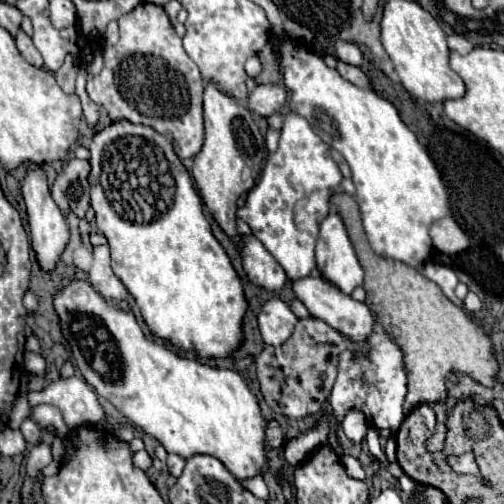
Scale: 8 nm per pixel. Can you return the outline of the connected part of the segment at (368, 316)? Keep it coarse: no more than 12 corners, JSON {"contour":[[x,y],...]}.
{"contour":[[324,278],[294,282],[314,318],[366,342],[374,318],[364,302]]}

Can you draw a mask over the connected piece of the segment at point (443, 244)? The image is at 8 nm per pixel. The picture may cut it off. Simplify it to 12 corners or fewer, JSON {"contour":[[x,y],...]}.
{"contour":[[452,218],[430,226],[434,248],[458,254],[468,248],[468,236]]}

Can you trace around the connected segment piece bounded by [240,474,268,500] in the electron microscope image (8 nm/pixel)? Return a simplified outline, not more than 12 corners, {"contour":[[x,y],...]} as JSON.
{"contour":[[260,474],[240,482],[258,498],[268,498],[268,488]]}

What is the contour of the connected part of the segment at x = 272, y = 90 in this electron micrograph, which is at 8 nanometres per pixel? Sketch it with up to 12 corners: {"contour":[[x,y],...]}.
{"contour":[[258,84],[246,108],[272,116],[286,104],[278,84]]}

